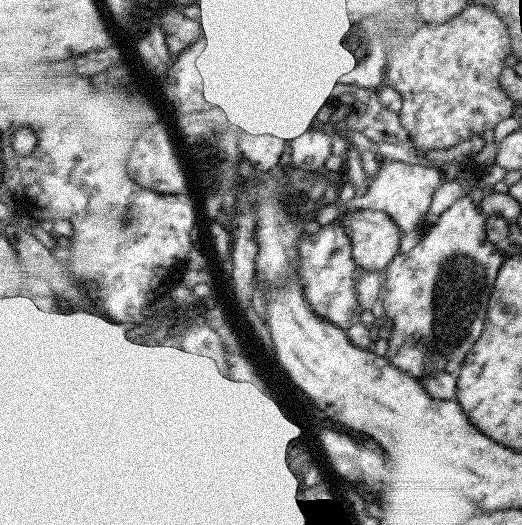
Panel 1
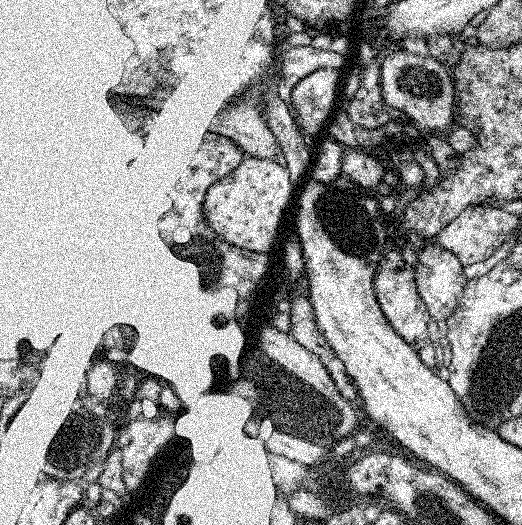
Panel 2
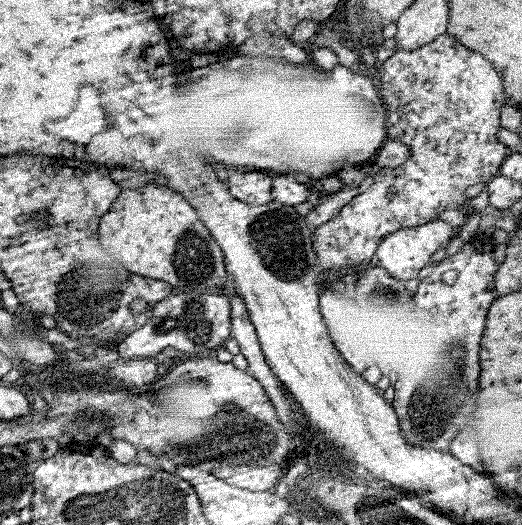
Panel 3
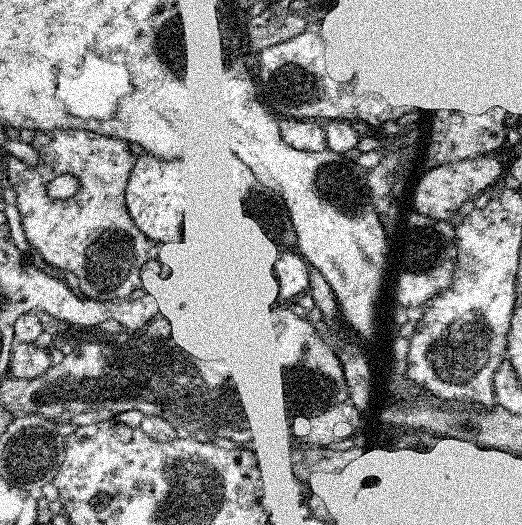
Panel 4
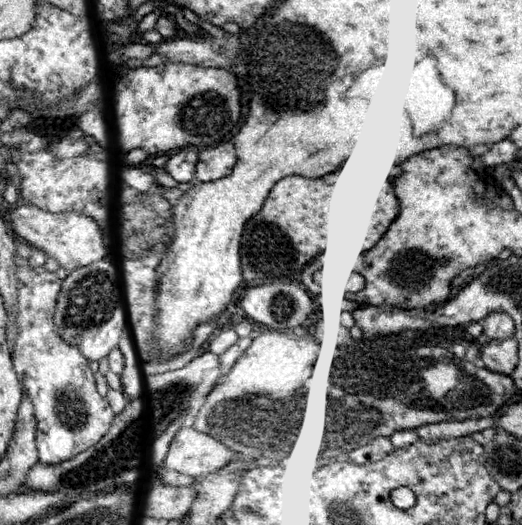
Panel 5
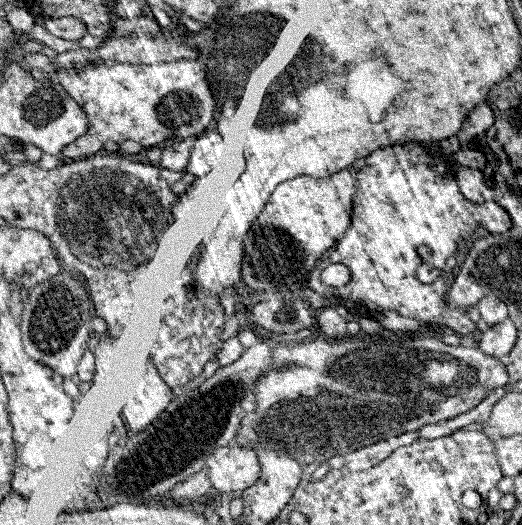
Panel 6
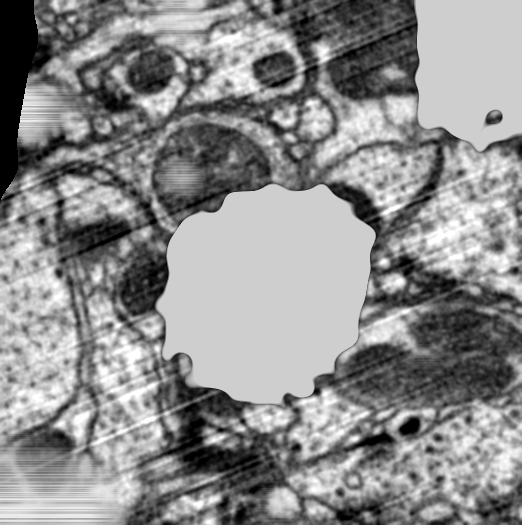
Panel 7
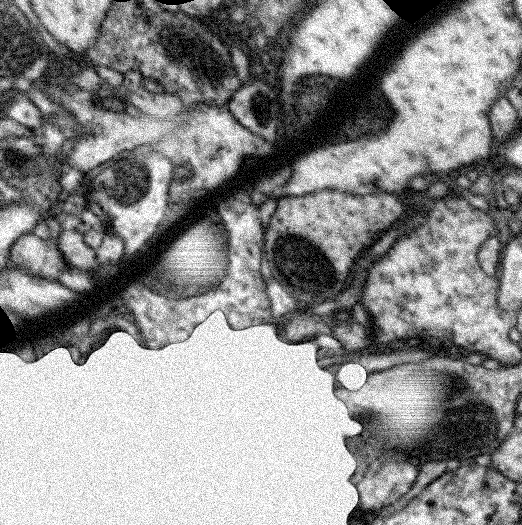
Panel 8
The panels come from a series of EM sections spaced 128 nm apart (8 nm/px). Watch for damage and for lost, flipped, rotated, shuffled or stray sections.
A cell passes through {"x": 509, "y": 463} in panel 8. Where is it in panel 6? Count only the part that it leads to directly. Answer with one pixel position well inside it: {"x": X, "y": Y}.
{"x": 521, "y": 413}

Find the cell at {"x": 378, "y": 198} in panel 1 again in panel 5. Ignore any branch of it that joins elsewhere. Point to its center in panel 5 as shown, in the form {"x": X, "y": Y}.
{"x": 71, "y": 238}

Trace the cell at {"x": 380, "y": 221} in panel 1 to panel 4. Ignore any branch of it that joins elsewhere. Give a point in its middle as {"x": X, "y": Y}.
{"x": 416, "y": 247}

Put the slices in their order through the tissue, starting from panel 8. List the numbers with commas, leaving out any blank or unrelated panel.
8, 7, 6, 5, 4, 3, 2, 1

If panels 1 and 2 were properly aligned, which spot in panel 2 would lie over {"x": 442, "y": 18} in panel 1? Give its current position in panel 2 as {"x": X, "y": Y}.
{"x": 507, "y": 56}

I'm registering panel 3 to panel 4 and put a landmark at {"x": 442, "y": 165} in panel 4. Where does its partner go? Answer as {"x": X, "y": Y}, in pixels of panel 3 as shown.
{"x": 414, "y": 228}

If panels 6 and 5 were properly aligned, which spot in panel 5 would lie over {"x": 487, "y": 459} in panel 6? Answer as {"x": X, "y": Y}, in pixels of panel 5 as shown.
{"x": 490, "y": 472}

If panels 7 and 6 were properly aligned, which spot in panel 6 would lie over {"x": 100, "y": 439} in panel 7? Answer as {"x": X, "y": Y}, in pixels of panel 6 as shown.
{"x": 24, "y": 490}

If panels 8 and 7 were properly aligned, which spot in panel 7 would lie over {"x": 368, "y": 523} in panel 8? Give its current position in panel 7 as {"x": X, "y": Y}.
{"x": 385, "y": 461}

